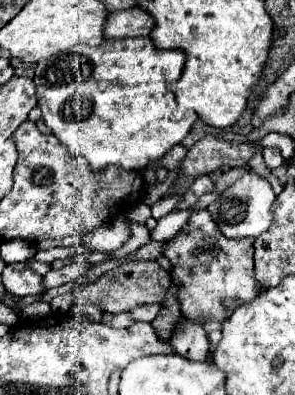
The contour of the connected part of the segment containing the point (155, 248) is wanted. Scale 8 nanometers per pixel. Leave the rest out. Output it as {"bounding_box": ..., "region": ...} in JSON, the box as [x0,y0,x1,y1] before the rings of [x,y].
{"bounding_box":[130,242,166,260],"region":[[[148,242],[148,244],[144,244],[142,248],[138,248],[132,256],[130,256],[130,260],[132,258],[142,258],[142,260],[150,260],[150,258],[158,258],[158,256],[162,256],[162,248],[166,246],[166,242]]]}

